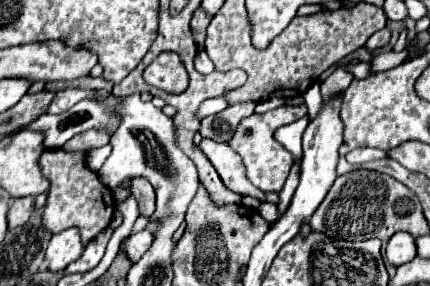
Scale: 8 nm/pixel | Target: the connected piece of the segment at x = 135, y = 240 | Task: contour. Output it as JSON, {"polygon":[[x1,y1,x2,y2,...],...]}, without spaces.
{"polygon":[[141,230,141,232,137,232,137,234,131,234,131,236,127,238,127,244,125,244,127,256,129,256,133,262,137,262,137,260,151,248,153,240,155,240,153,234,147,232,147,230]]}

